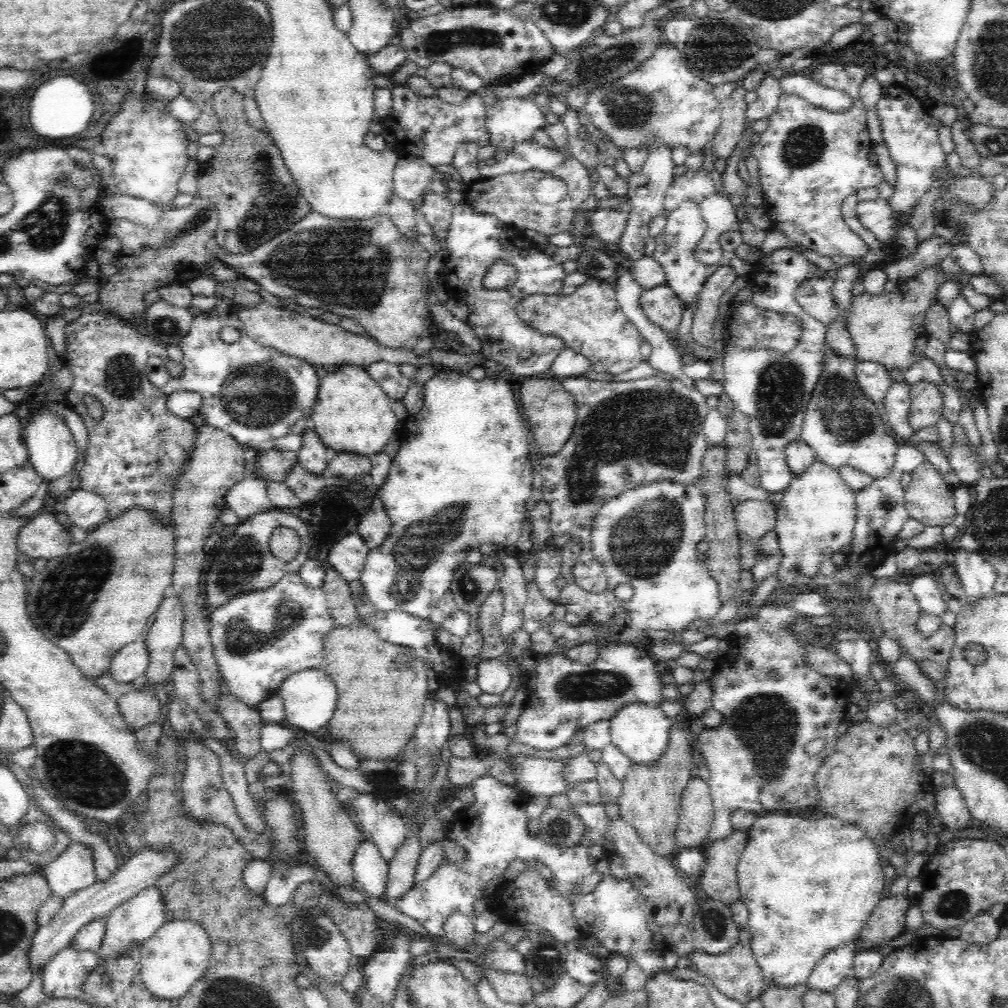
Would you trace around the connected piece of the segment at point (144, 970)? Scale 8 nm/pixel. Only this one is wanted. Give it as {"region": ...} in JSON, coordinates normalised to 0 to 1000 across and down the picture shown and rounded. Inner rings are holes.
{"region":[[[166,913],[142,935],[140,969],[146,981],[159,990],[176,993],[205,963],[210,936],[204,922],[191,913]]]}

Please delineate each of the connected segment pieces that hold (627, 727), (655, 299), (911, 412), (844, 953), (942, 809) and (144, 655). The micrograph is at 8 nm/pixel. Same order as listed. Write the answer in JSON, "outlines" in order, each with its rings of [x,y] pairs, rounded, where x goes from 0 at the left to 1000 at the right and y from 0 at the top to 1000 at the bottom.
{"outlines":[[[[623,698],[617,702],[611,710],[605,714],[606,719],[606,738],[614,743],[628,759],[641,759],[646,761],[651,758],[663,744],[665,738],[665,724],[669,720],[669,714],[666,714],[654,702],[646,702],[641,698]]],[[[663,281],[639,289],[635,295],[635,302],[641,313],[657,325],[657,328],[665,333],[665,337],[669,337],[677,315],[678,300]]],[[[912,379],[904,382],[904,395],[901,407],[901,420],[905,431],[912,427],[928,423],[936,413],[936,397],[933,386],[923,379]]],[[[848,935],[833,937],[810,956],[801,970],[800,978],[825,983],[837,970],[847,969],[847,950],[850,948]]],[[[946,779],[934,780],[928,786],[929,803],[937,814],[937,820],[942,824],[953,824],[960,821],[963,809],[956,791]]],[[[143,633],[123,641],[111,654],[108,661],[109,672],[118,681],[129,681],[144,671],[147,661],[147,646]]]]}

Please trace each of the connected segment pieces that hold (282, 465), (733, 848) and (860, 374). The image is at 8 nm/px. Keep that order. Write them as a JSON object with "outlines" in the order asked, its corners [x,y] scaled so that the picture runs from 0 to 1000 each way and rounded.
{"outlines":[[[[243,443],[242,452],[244,455],[243,464],[250,466],[252,462],[257,462],[260,475],[262,477],[283,477],[284,466],[295,458],[294,453],[282,454],[280,447],[268,445],[259,451],[254,452],[254,446]]],[[[730,824],[720,831],[700,836],[695,844],[699,859],[694,877],[732,877],[731,859],[742,835],[742,824]]],[[[852,358],[848,363],[848,374],[860,395],[874,403],[886,379],[878,363],[873,360]]]]}

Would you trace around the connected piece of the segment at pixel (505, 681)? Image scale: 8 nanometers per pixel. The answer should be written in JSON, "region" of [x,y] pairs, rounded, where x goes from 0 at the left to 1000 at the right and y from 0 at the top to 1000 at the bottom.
{"region":[[[492,653],[478,654],[473,660],[472,678],[478,688],[497,690],[505,683],[508,669],[502,658]]]}

